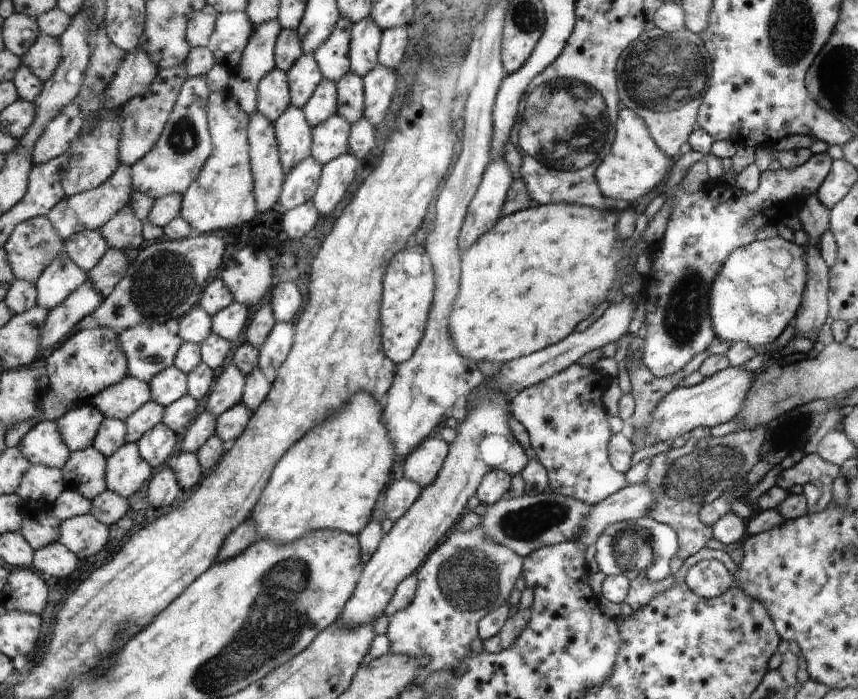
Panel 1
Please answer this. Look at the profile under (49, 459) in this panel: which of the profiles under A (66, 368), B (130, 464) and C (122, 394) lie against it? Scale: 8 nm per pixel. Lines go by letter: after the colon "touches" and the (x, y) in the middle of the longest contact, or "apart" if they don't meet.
A: touches (33, 427)
B: apart
C: apart

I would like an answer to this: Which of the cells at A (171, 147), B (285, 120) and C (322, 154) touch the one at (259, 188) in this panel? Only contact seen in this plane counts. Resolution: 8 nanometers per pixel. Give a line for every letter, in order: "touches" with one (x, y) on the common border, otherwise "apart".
A: apart
B: touches (278, 149)
C: apart

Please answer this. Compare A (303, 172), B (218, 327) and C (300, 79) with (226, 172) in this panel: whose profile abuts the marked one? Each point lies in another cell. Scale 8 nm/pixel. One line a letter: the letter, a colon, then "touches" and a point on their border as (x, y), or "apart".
A: apart
B: apart
C: apart

